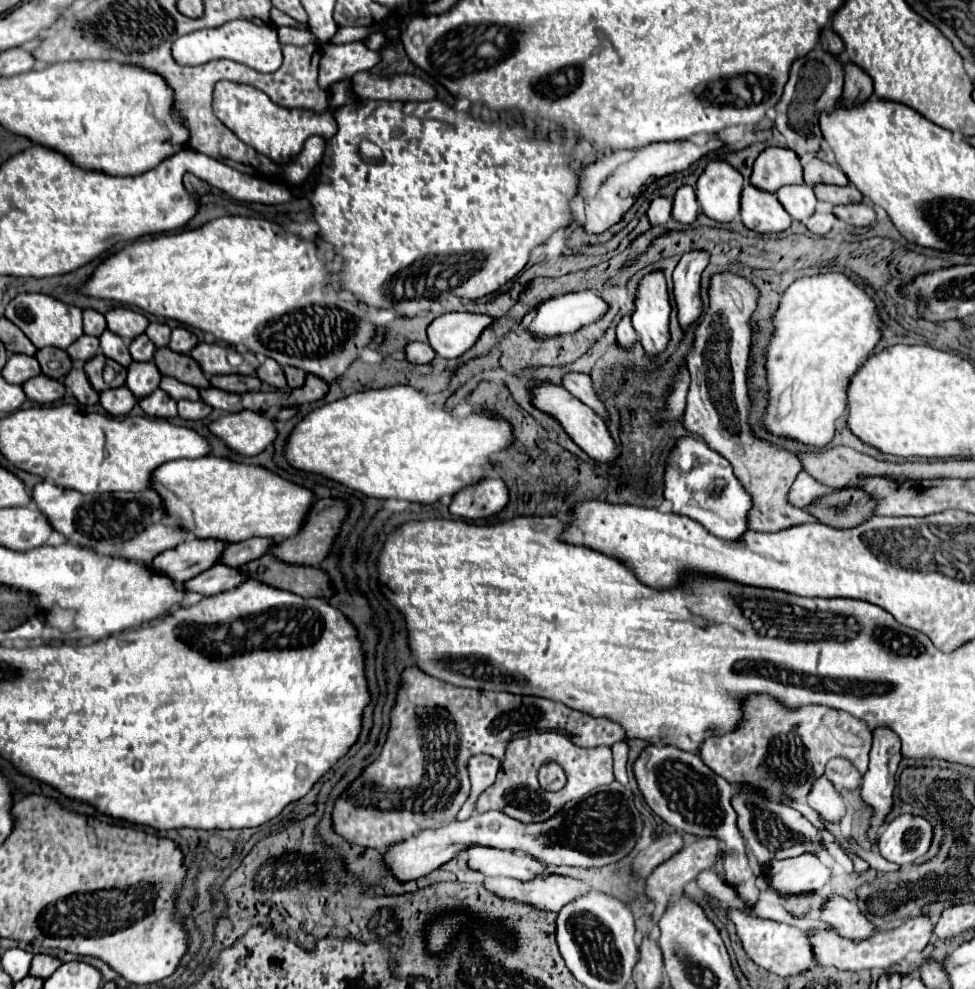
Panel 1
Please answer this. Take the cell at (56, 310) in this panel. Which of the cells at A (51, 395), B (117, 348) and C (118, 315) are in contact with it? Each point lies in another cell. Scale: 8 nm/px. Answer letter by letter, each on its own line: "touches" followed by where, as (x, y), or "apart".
A: apart
B: apart
C: apart

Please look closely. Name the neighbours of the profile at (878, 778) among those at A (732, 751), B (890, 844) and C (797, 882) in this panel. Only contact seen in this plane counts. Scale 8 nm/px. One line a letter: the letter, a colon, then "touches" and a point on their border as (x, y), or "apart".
A: touches (868, 761)
B: touches (879, 834)
C: apart

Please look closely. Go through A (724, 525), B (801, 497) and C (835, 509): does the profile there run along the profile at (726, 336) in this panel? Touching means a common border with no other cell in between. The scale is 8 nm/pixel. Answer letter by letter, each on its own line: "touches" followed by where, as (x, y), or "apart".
A: touches (732, 472)
B: touches (790, 501)
C: touches (810, 514)

